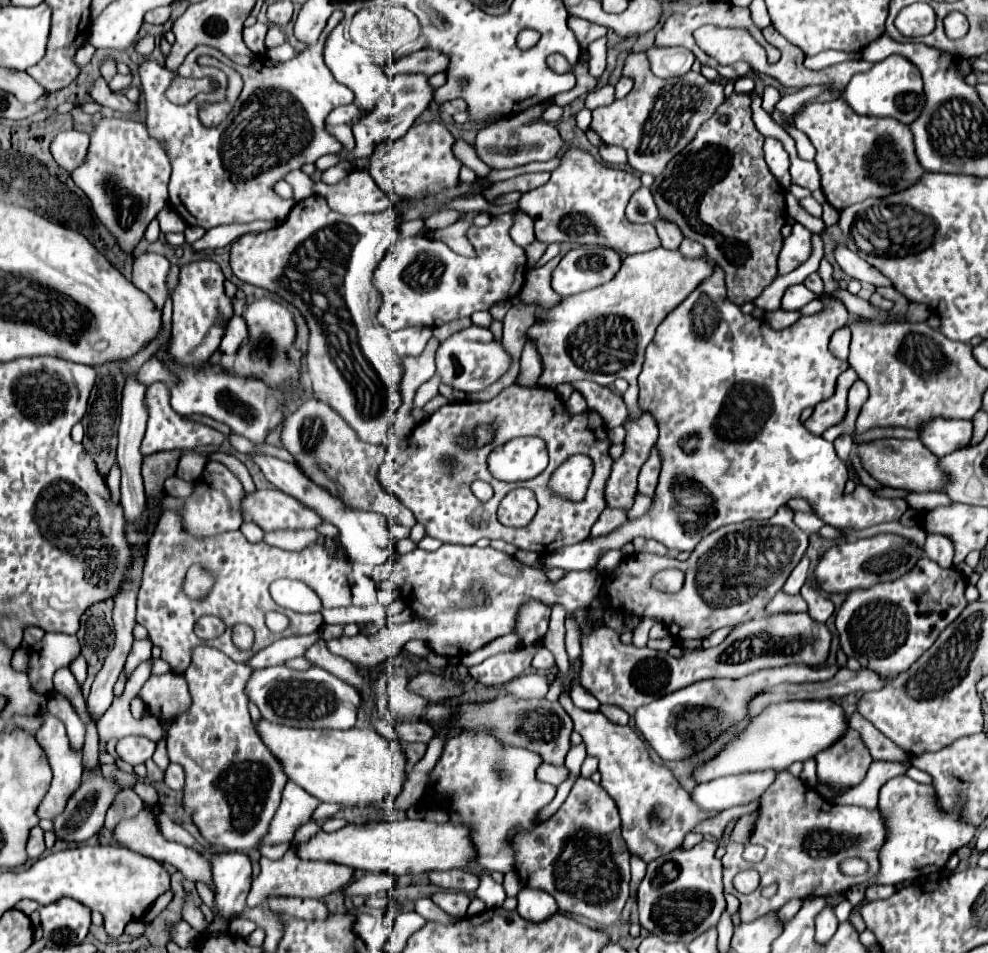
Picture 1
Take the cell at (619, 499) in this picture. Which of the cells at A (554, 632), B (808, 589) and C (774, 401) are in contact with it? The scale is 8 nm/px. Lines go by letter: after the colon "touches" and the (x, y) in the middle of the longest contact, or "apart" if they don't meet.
A: apart
B: apart
C: touches (656, 424)

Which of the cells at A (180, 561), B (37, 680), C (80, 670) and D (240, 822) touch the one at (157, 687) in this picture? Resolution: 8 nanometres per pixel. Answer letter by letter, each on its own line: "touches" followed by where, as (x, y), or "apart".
A: touches (176, 673)
B: apart
C: apart
D: touches (188, 694)

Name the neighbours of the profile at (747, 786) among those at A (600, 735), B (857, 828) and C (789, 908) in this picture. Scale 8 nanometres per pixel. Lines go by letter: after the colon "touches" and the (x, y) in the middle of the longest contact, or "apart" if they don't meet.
A: touches (699, 806)
B: touches (768, 786)
C: apart

